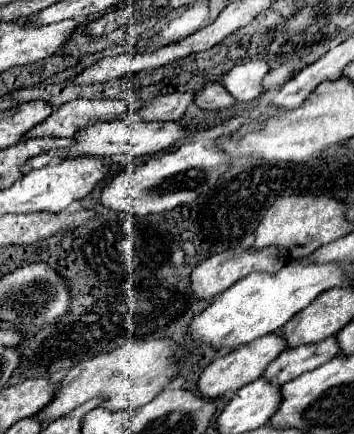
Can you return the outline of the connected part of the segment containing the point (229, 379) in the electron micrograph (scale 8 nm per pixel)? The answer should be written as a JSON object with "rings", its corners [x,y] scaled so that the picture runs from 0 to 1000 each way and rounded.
{"rings":[[[791,767],[780,772],[746,772],[746,781],[723,781],[723,790],[701,790],[701,800],[678,800],[678,809],[655,809],[650,818],[627,818],[605,827],[565,864],[559,873],[559,901],[582,919],[616,919],[633,915],[650,901],[672,901],[678,892],[712,882],[723,869],[740,869],[751,841],[785,823],[785,813],[802,804],[802,781]]]}

